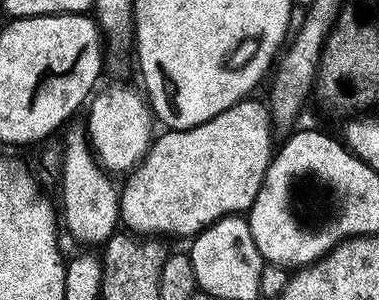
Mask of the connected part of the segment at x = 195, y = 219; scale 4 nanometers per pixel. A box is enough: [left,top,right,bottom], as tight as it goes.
[119,98,274,238]

